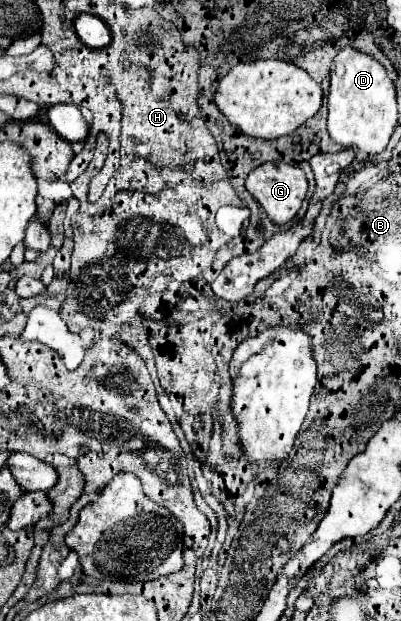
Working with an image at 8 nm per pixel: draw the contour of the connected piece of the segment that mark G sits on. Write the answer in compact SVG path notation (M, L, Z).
M263 163L257 169L253 169L247 177L247 191L257 199L257 203L265 209L269 219L277 225L283 225L295 217L295 213L301 209L301 203L307 193L307 179L305 173L291 163Z

